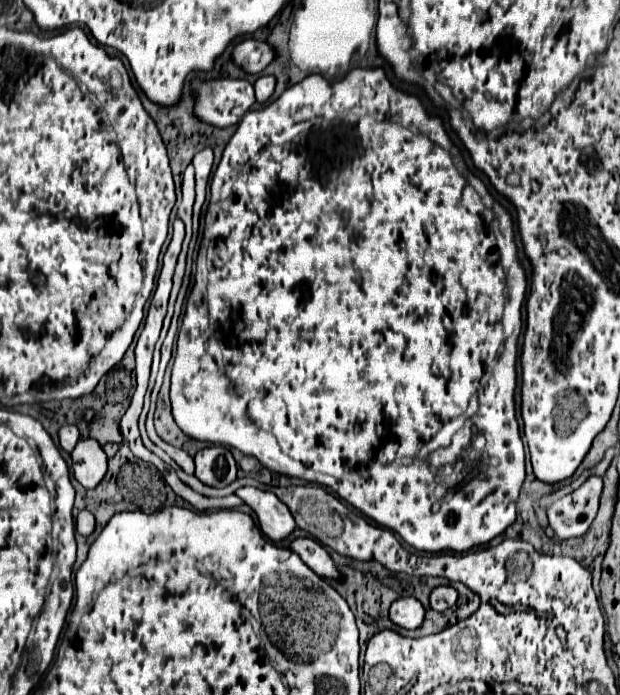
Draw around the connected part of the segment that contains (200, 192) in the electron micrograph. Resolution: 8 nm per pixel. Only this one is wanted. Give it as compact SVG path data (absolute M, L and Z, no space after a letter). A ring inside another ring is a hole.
M203 148L201 152L197 152L195 158L193 158L193 166L195 166L195 178L197 178L197 196L201 200L205 196L209 174L211 174L211 166L213 166L213 150L211 148Z

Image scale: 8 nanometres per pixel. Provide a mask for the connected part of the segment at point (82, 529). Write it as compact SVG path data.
M81 510L81 512L77 514L77 518L75 518L75 528L77 528L79 534L89 536L89 534L93 532L93 528L95 528L95 518L93 518L93 514L87 512L87 510Z

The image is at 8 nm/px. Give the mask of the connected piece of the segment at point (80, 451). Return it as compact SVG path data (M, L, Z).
M93 438L79 440L79 444L71 452L71 460L73 476L83 488L95 488L107 472L107 456L99 442Z

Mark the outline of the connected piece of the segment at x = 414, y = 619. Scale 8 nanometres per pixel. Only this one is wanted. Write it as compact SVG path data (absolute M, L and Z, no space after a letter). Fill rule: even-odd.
M397 598L389 608L389 618L393 624L405 630L415 630L423 624L425 610L417 598Z

